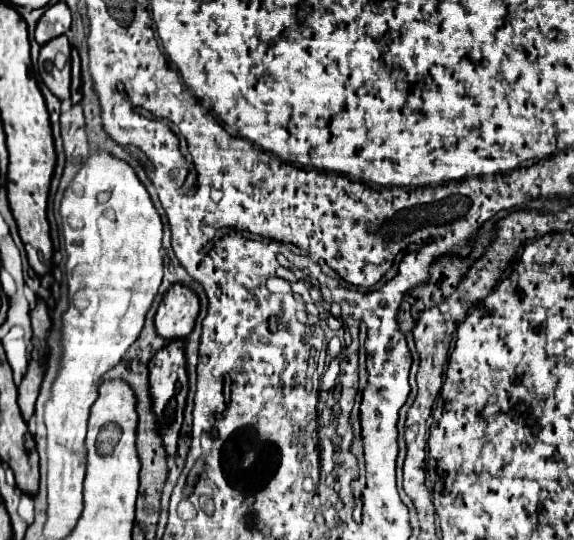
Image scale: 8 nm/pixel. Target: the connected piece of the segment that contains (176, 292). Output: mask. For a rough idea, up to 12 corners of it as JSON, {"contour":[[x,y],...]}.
{"contour":[[170,286],[156,312],[164,340],[186,338],[200,310],[198,294]]}

